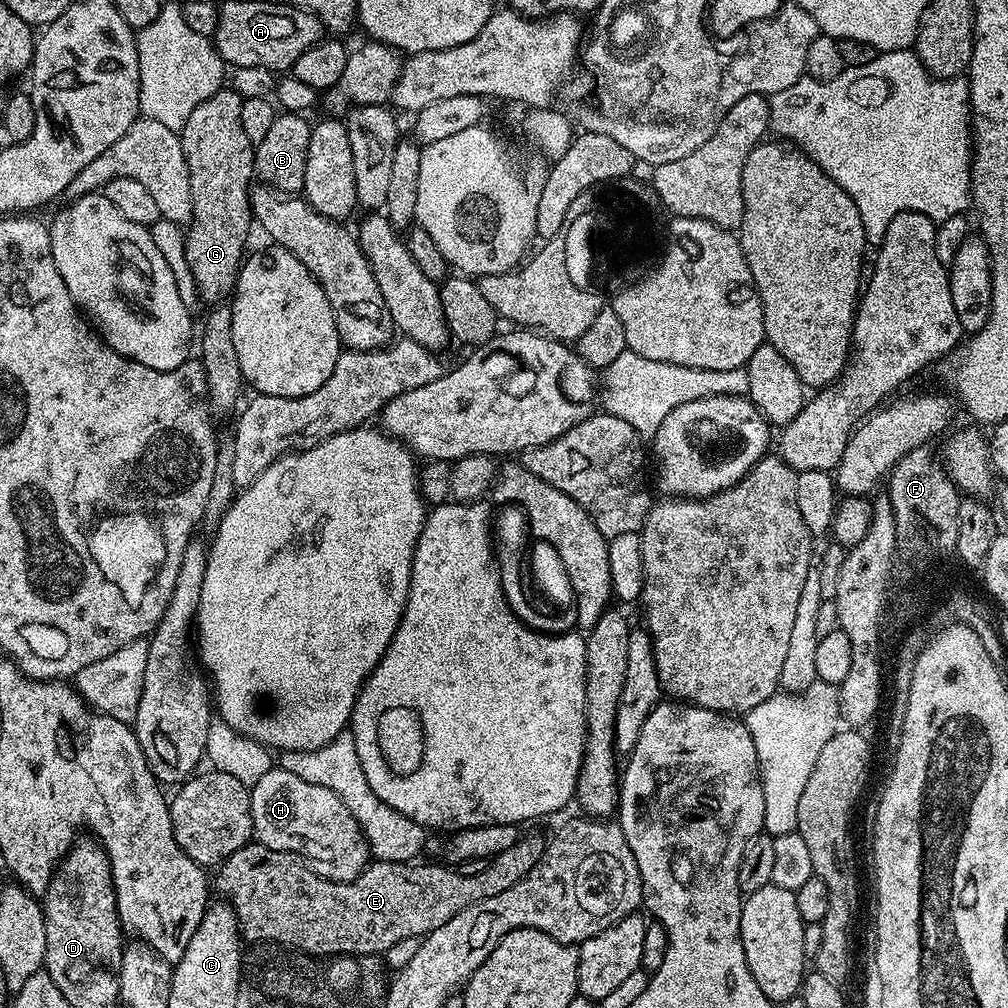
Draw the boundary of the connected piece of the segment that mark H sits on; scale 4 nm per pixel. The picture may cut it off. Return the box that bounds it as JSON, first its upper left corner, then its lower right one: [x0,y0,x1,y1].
[250,766,369,880]

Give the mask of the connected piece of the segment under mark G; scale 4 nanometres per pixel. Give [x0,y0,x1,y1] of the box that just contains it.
[179,90,256,305]

